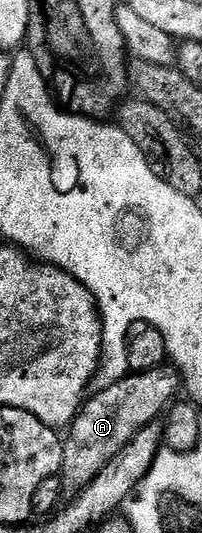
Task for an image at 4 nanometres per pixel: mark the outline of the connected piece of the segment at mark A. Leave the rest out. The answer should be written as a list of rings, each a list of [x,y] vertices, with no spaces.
[[[167,364],[148,372],[127,373],[116,384],[91,393],[70,423],[70,435],[65,435],[62,443],[60,477],[63,491],[67,495],[77,496],[88,484],[92,484],[92,480],[96,480],[96,476],[100,476],[100,472],[104,472],[104,468],[108,468],[108,464],[120,456],[140,428],[159,421],[165,415],[171,403],[179,397],[178,385],[183,385],[183,382],[181,373],[173,365]]]

